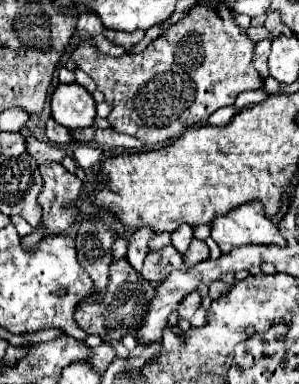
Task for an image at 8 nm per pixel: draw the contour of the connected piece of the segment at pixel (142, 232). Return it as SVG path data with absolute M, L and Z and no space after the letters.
M150 226L138 228L132 236L130 236L130 244L128 244L128 254L126 260L140 272L142 270L142 262L148 254L148 242L156 236L156 230Z

